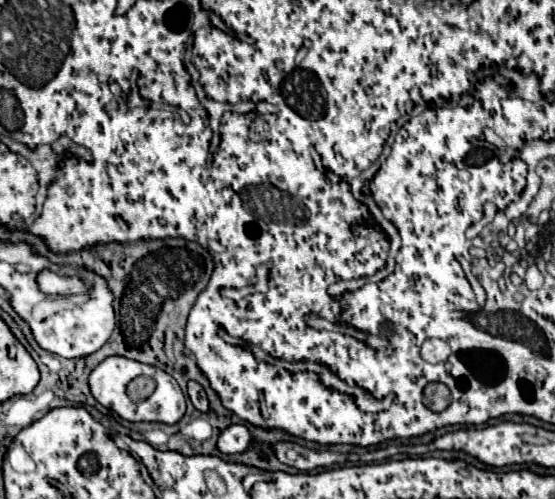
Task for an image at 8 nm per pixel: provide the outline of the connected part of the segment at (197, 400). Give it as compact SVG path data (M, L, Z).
M188 381L188 395L190 395L190 399L192 399L192 403L194 403L196 409L210 411L206 393L204 393L204 389L202 389L202 385L198 381Z

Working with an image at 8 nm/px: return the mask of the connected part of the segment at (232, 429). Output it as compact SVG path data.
M242 423L238 425L230 425L226 431L220 433L218 439L218 447L222 453L244 453L248 449L248 445L254 445L256 439L250 435L250 429Z

